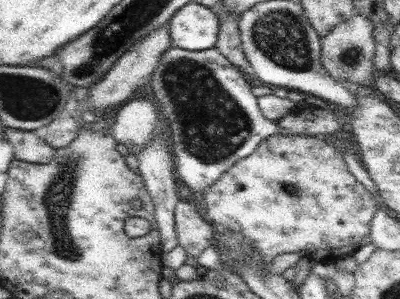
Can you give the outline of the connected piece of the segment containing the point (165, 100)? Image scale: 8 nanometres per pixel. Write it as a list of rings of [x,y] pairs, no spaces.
[[[215,46],[206,50],[186,50],[180,47],[168,47],[160,55],[158,67],[154,69],[150,79],[150,90],[160,104],[164,114],[163,123],[172,139],[175,176],[179,184],[189,186],[196,194],[203,194],[208,186],[212,186],[221,174],[234,166],[236,162],[252,154],[256,147],[273,134],[294,135],[278,126],[278,121],[268,120],[258,106],[258,98],[252,92],[252,84],[239,67],[234,67],[228,58]]]

